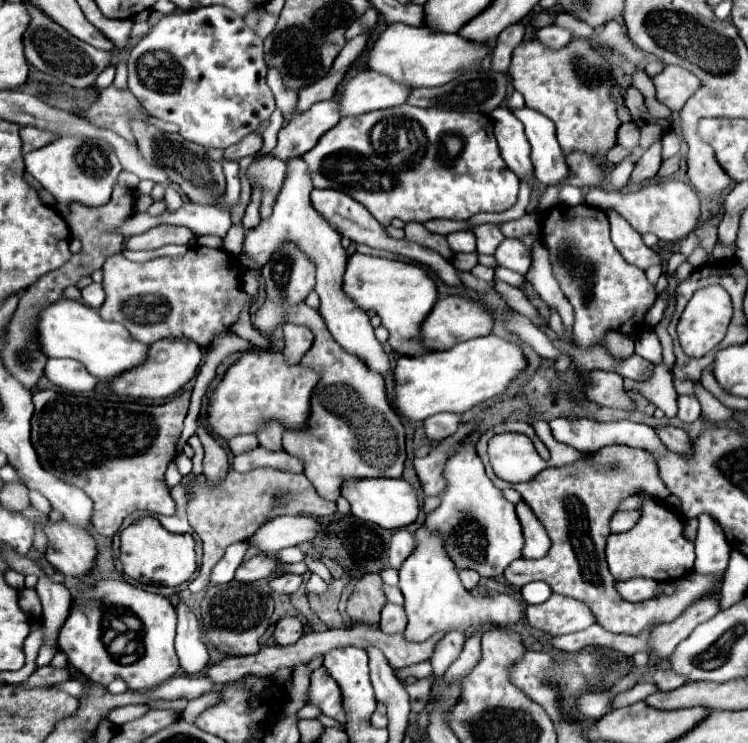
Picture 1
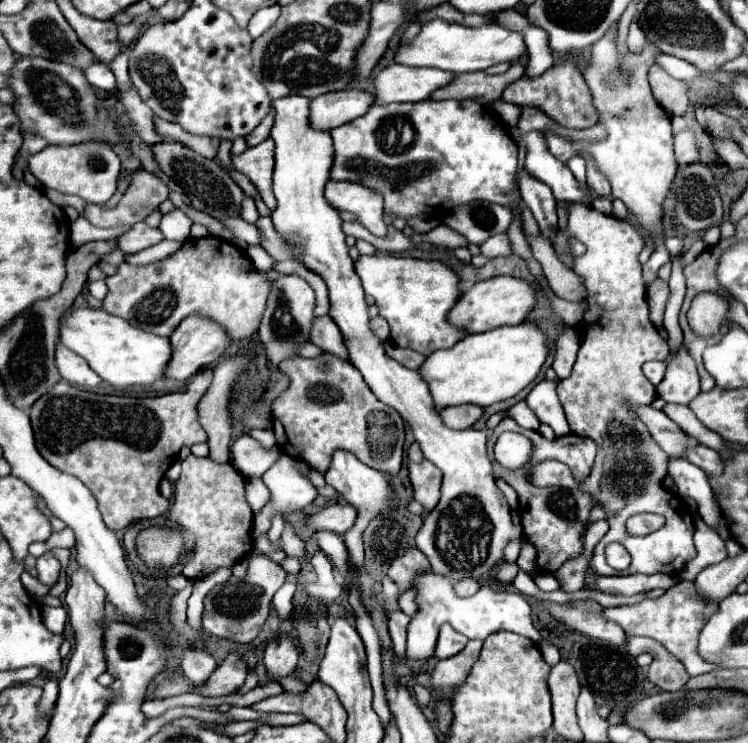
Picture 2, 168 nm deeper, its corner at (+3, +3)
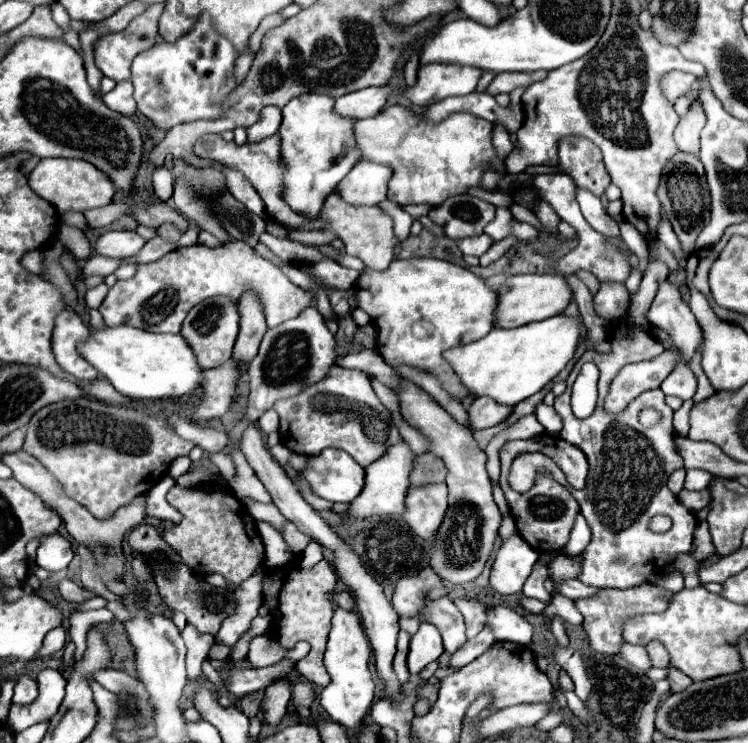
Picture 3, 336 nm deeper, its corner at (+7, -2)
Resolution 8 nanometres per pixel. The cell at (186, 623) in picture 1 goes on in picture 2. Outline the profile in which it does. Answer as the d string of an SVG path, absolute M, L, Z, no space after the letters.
M186 651L182 657L182 671L196 689L200 689L208 681L216 667L218 663L206 651Z

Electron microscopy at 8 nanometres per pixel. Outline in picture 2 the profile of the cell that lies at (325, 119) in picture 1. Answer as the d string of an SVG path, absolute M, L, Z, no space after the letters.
M346 89L346 91L324 93L312 99L310 123L312 127L318 127L318 129L334 129L364 115L372 105L374 105L374 99L372 99L372 93L368 91Z

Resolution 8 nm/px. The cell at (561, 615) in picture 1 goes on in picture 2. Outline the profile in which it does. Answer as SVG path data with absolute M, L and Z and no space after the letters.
M588 601L576 607L568 607L568 605L558 605L558 603L544 603L548 607L548 611L562 623L570 625L572 629L594 637L594 639L606 639L616 647L624 647L624 639L628 639L628 635L624 633L624 629L614 623L614 621L606 621L600 611L602 605L598 605L596 601Z

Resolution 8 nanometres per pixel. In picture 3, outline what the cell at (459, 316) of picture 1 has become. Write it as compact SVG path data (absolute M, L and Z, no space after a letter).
M522 274L522 276L510 276L498 290L498 304L494 308L494 328L516 328L530 322L546 320L550 316L560 314L570 298L572 290L568 288L568 282L564 276L550 276L550 274Z

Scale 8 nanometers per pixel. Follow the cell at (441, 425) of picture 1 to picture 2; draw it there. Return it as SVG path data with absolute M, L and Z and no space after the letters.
M466 403L466 405L456 405L456 407L446 407L442 409L440 415L450 429L468 429L484 415L484 407Z

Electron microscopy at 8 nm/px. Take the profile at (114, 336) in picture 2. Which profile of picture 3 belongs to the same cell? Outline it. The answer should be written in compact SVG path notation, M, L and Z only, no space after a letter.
M104 326L102 330L98 328L90 328L90 334L86 340L82 340L78 344L78 354L84 356L86 362L90 362L100 376L108 378L112 382L112 386L128 396L128 398L146 398L146 400L158 400L158 398L174 398L174 396L182 396L192 392L196 386L200 386L202 382L202 370L198 368L194 354L190 352L188 344L184 342L184 338L180 334L152 334L152 332L144 332L132 326Z

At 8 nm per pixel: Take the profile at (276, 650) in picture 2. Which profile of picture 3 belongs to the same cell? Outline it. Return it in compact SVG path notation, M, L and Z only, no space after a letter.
M274 680L266 690L262 698L262 716L270 726L278 726L280 718L286 712L290 700L290 680Z

